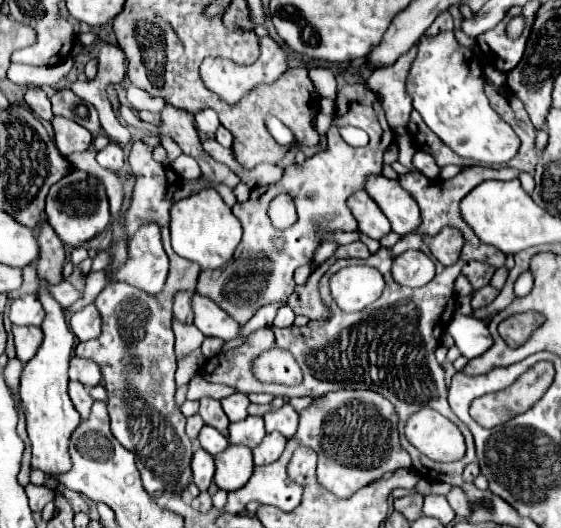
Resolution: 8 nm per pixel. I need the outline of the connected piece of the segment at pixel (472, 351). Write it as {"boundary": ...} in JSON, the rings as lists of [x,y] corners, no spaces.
{"boundary":[[[459,312],[449,322],[447,334],[455,340],[459,352],[469,360],[481,356],[493,344],[493,338],[483,320],[475,316],[463,316]]]}

